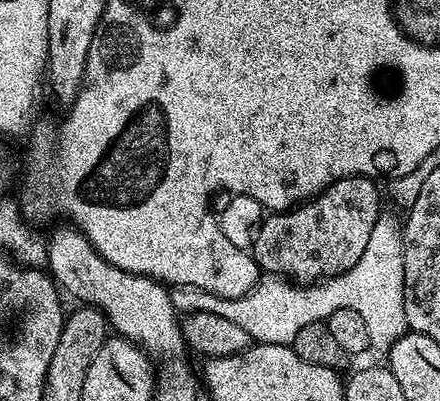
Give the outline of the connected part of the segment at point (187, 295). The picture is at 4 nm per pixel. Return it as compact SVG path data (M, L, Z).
M381 213L370 233L370 242L362 257L358 257L358 265L333 279L297 285L279 275L264 273L242 297L223 299L190 285L173 287L168 296L177 313L218 313L218 317L227 317L241 329L246 329L256 343L291 345L298 329L311 323L325 322L332 309L354 309L366 320L372 347L387 349L410 330L403 305L404 248L401 220Z

